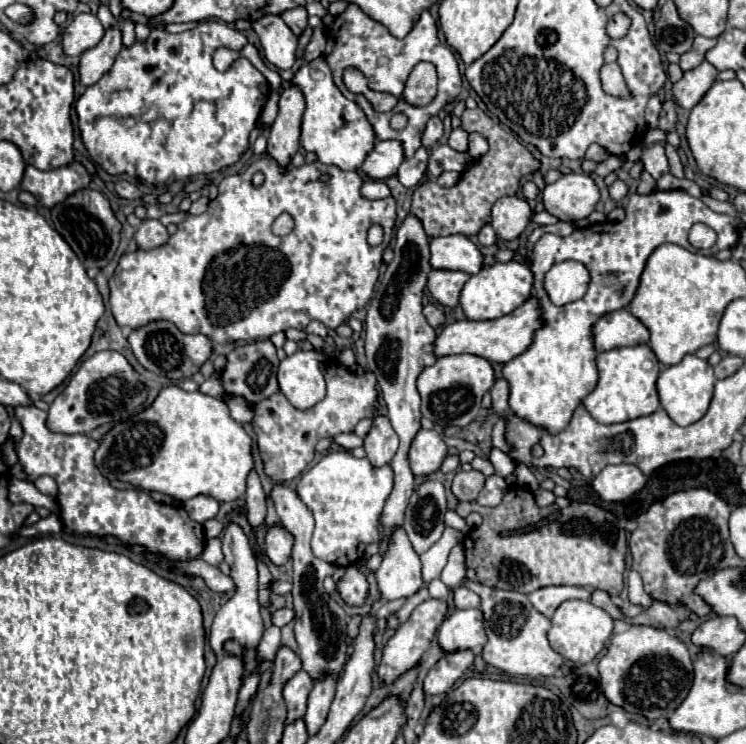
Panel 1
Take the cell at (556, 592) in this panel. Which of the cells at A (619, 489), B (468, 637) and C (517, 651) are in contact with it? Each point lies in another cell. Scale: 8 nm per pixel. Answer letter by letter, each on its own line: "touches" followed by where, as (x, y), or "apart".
A: apart
B: apart
C: touches (536, 608)

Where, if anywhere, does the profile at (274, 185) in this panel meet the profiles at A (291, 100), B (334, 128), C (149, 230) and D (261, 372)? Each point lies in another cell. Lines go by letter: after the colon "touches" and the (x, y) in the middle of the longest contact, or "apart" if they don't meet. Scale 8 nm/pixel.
A: touches (276, 160)
B: touches (336, 166)
C: touches (155, 247)
D: touches (251, 341)

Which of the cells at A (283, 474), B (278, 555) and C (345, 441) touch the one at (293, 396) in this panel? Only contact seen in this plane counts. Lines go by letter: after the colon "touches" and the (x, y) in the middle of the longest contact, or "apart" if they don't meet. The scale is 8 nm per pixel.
A: touches (314, 404)
B: apart
C: apart

